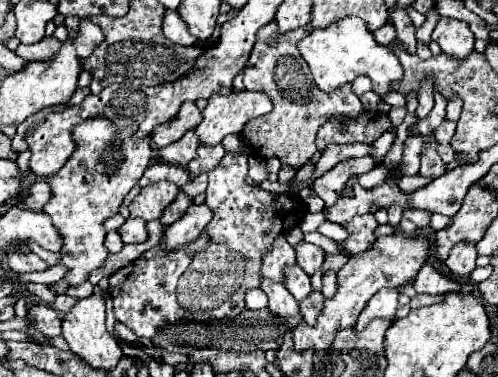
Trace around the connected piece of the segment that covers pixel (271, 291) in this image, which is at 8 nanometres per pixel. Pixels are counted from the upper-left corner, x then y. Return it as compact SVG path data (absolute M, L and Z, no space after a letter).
M262 279L262 291L268 295L268 309L282 317L286 327L294 331L298 323L302 323L302 313L298 307L298 301L290 295L290 291L284 285L270 283L268 279Z

